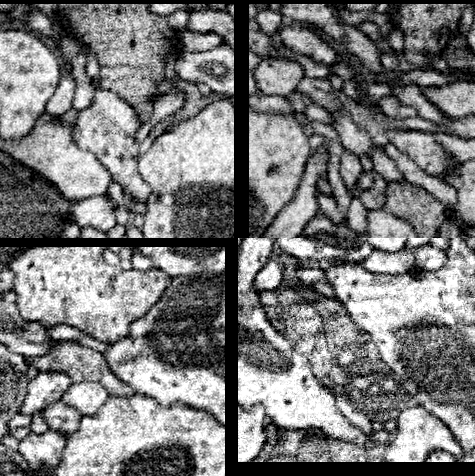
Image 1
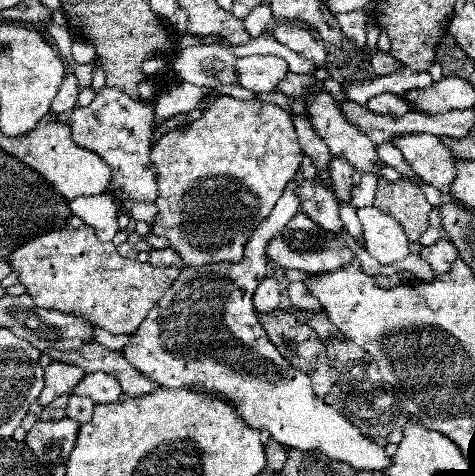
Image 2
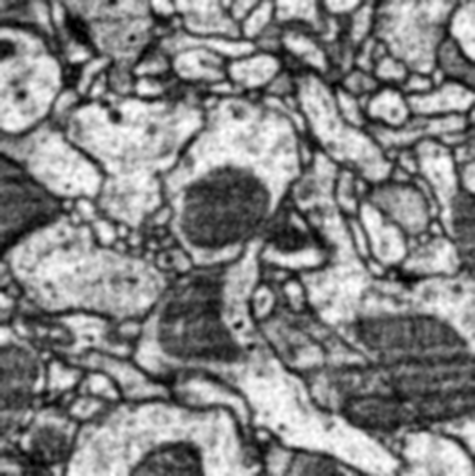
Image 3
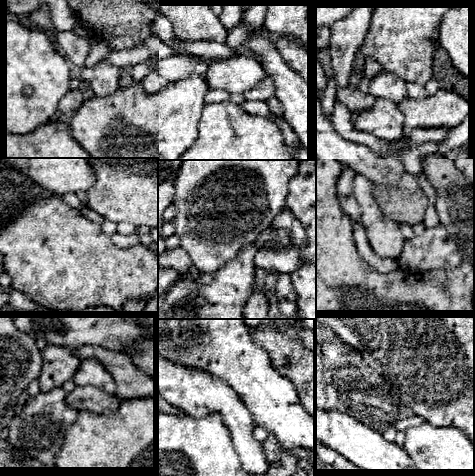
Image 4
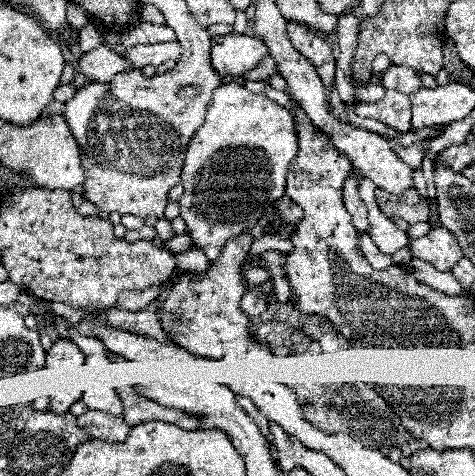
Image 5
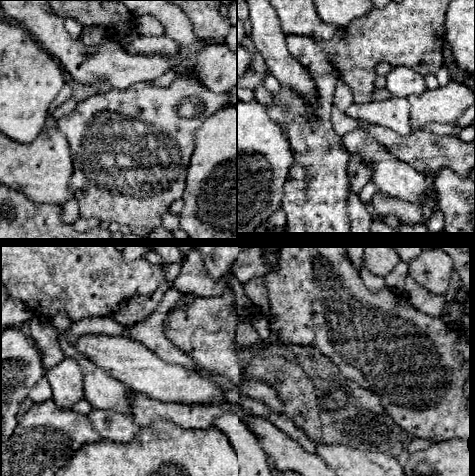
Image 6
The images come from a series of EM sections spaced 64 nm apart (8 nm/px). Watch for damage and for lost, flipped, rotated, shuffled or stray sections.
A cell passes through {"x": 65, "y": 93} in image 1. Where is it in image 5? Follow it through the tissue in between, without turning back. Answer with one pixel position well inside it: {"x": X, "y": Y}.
{"x": 64, "y": 93}

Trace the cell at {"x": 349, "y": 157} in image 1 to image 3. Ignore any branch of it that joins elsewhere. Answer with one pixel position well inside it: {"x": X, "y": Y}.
{"x": 346, "y": 196}

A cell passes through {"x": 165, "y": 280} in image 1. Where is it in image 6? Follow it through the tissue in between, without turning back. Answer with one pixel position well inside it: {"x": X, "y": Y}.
{"x": 41, "y": 264}

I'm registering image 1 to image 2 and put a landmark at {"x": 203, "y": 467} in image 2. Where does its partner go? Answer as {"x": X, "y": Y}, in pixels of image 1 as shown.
{"x": 190, "y": 475}

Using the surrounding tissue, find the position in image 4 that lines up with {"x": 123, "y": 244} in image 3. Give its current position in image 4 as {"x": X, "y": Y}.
{"x": 122, "y": 237}

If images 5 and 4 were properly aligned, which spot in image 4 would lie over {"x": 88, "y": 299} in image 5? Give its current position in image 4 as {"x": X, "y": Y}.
{"x": 87, "y": 300}

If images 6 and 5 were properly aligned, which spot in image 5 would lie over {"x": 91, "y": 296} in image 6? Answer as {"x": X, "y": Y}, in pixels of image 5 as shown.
{"x": 90, "y": 278}

